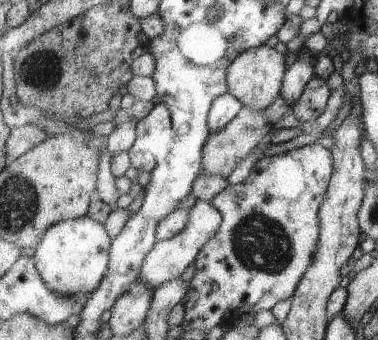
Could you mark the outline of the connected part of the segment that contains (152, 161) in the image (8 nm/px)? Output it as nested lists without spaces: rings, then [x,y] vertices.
[[[164,102],[153,107],[148,117],[137,123],[137,138],[129,149],[131,162],[138,173],[151,173],[170,149],[173,138],[171,111]]]

